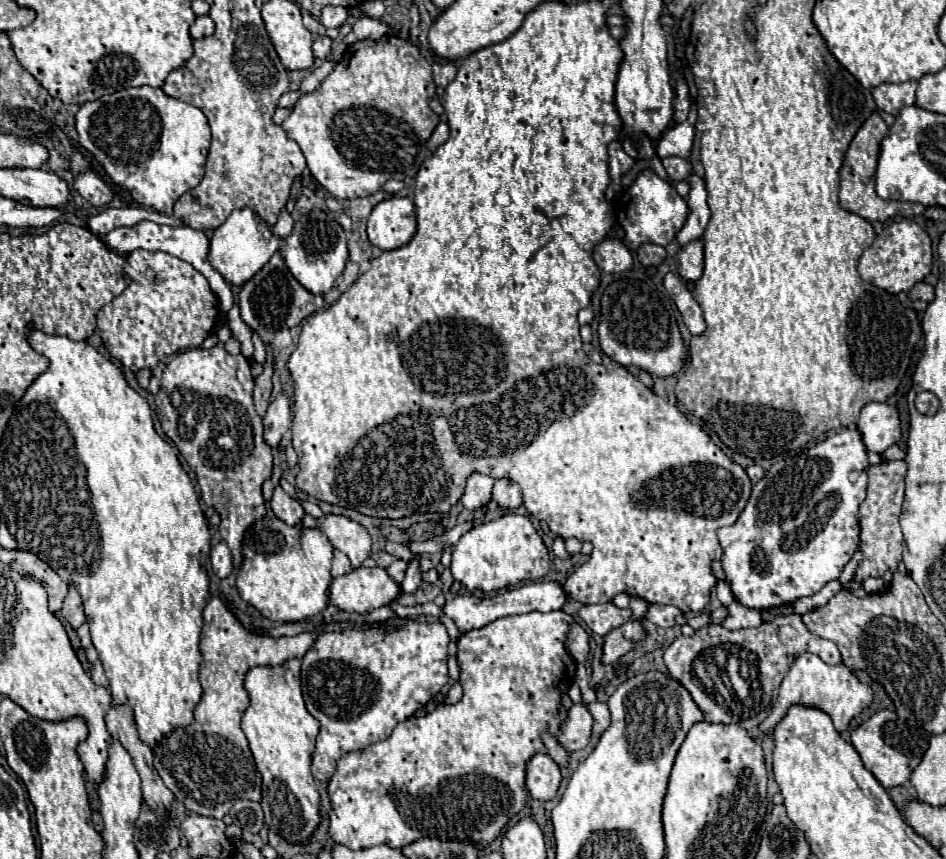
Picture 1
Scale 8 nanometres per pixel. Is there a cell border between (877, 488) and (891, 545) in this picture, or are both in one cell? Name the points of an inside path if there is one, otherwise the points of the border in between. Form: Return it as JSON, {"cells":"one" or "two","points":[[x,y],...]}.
{"cells":"one","points":[[885,499],[889,519],[896,535]]}

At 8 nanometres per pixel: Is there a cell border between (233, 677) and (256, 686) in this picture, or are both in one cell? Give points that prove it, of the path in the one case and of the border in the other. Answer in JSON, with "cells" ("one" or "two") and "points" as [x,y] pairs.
{"cells":"two","points":[[241,723],[243,714],[250,704],[249,693],[244,685],[247,672],[255,666],[275,667],[288,662]]}

